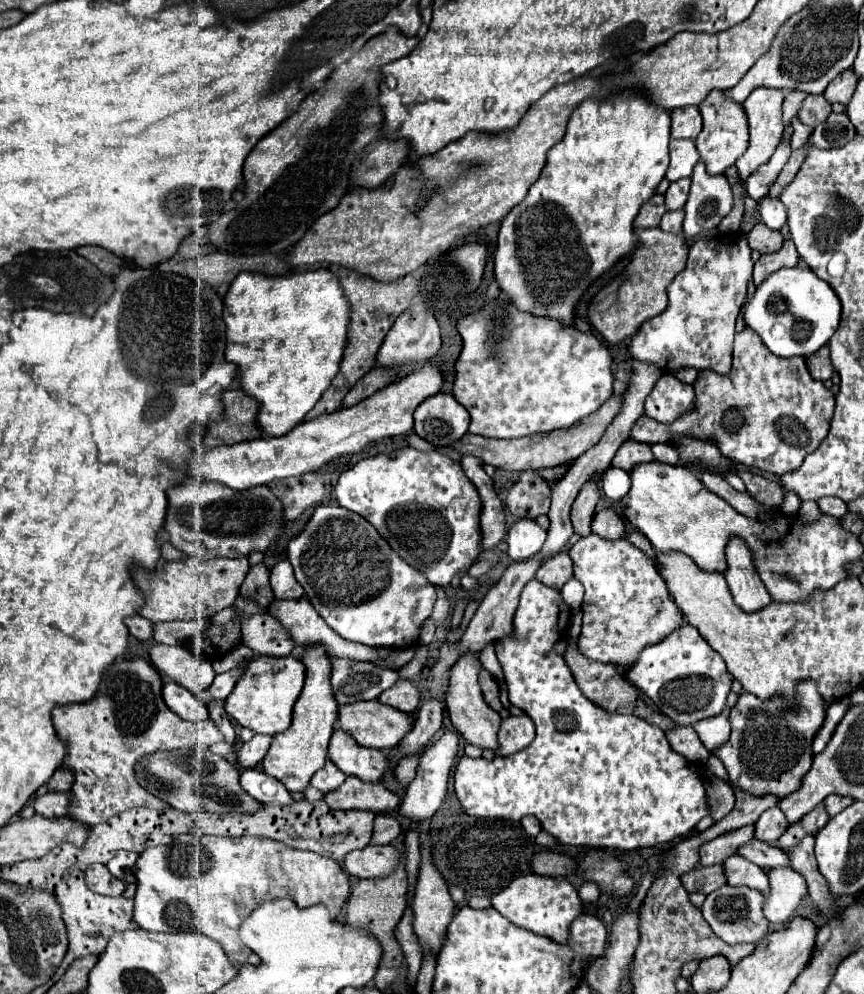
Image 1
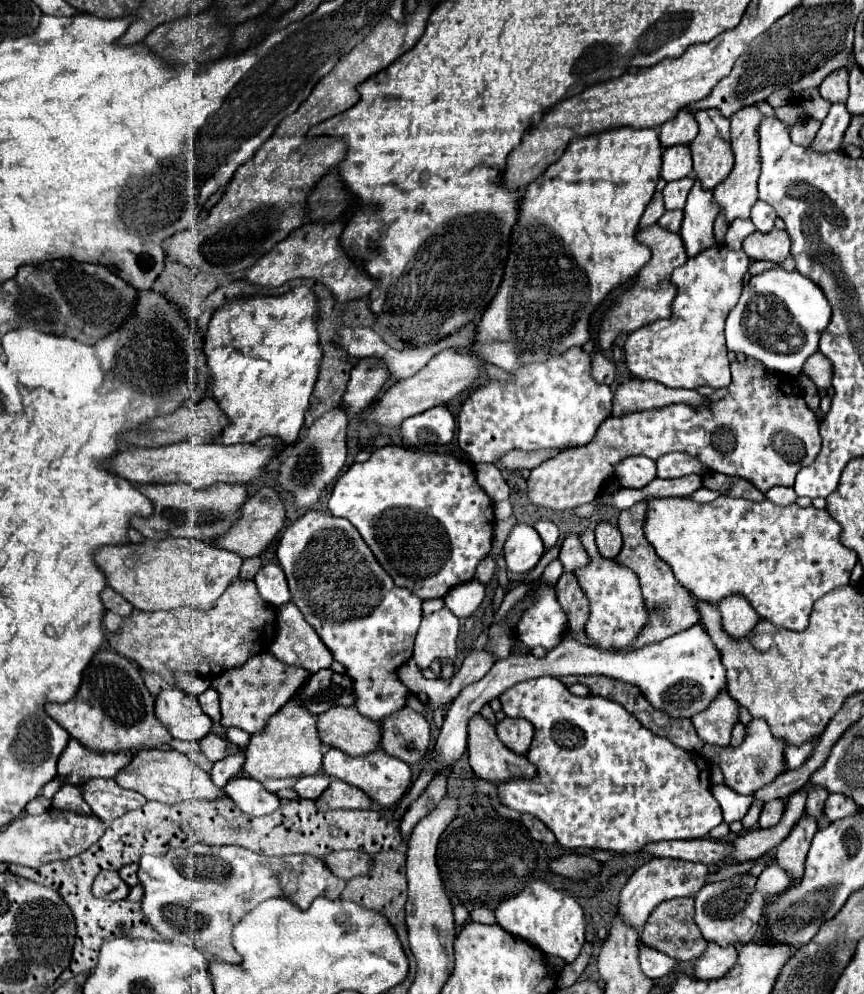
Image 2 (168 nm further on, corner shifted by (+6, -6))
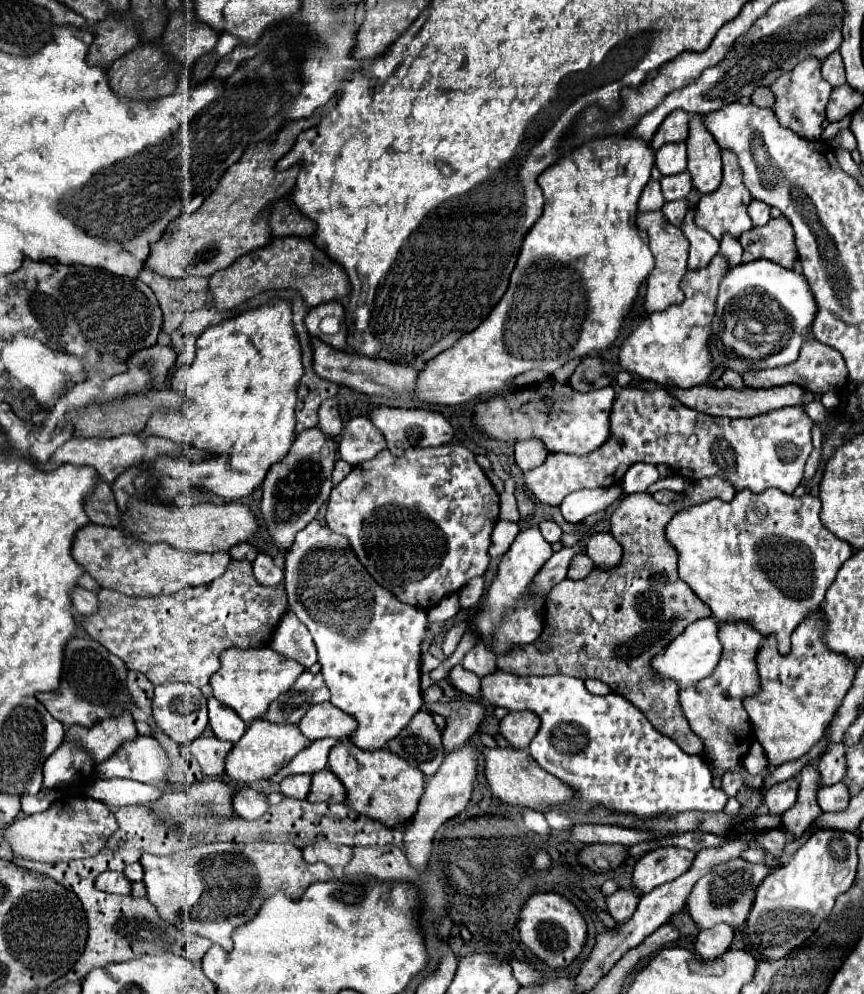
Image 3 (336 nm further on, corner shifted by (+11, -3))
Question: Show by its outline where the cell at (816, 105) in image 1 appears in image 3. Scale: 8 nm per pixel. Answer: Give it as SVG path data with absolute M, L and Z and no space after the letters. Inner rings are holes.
M760 87L760 89L754 89L754 93L752 93L752 103L754 105L758 105L758 107L772 107L774 105L774 95L772 95L772 91L768 89L768 87Z

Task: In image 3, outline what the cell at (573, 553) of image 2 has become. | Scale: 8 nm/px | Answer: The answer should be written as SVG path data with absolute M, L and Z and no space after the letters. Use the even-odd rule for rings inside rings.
M582 553L582 555L574 557L574 561L572 561L570 569L568 569L568 579L572 579L572 581L584 579L584 577L588 577L588 573L592 569L594 569L594 563L586 557L586 553Z

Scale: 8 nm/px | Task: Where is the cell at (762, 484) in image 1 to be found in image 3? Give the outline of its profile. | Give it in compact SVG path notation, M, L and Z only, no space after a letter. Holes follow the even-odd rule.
M710 477L688 485L682 499L670 505L654 501L650 493L624 495L610 517L612 535L624 551L620 565L610 571L594 569L584 581L560 581L548 595L540 639L520 647L520 653L502 655L496 661L498 669L524 677L560 673L583 680L600 679L614 693L642 709L648 721L688 755L702 755L704 745L692 733L678 703L680 687L676 681L652 673L650 667L652 657L668 647L692 621L712 615L708 605L678 577L678 553L668 543L664 529L678 511L710 499L732 501L734 493L728 481Z

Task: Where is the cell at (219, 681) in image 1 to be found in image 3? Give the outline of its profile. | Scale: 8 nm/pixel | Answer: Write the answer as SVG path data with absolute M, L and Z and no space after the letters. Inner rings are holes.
M214 697L208 699L208 713L210 713L210 727L214 735L222 741L236 743L246 733L246 723L228 709L228 705L220 705Z

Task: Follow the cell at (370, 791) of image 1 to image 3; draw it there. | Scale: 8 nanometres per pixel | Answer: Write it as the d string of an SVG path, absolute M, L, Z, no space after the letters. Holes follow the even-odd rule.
M322 769L312 775L312 787L308 793L308 801L328 801L328 803L340 803L344 801L344 785L336 779L336 775L328 769Z

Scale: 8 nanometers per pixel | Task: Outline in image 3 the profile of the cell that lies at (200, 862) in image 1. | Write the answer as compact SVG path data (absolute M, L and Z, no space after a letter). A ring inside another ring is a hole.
M212 843L168 857L146 853L140 863L144 867L148 899L160 917L180 931L190 931L218 943L222 949L232 949L232 931L248 923L272 893L284 891L290 899L300 899L310 883L334 877L328 865L306 863L302 851L290 843L230 843L226 851L216 851L216 843Z

